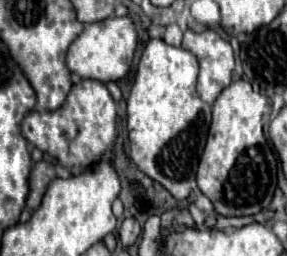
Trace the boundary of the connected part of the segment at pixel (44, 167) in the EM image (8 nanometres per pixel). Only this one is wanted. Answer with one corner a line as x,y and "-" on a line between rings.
41,160
33,166
31,170
31,178
29,178
29,196
27,196
27,208
37,210
37,206
41,206
41,198
45,196
45,190
49,186
49,182
53,178
69,178
71,172
59,164

